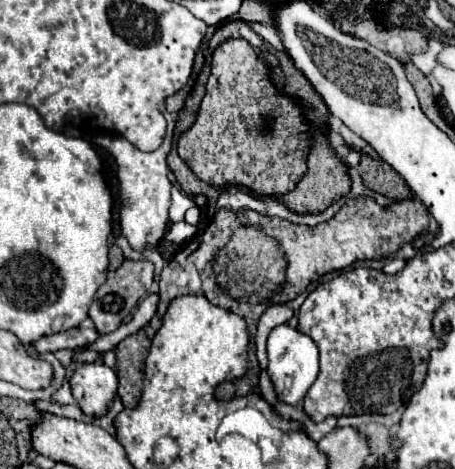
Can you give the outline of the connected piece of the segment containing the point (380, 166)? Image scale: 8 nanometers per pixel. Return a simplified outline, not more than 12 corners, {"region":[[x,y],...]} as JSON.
{"region":[[363,157],[359,173],[371,191],[407,199],[409,187],[381,159]]}

